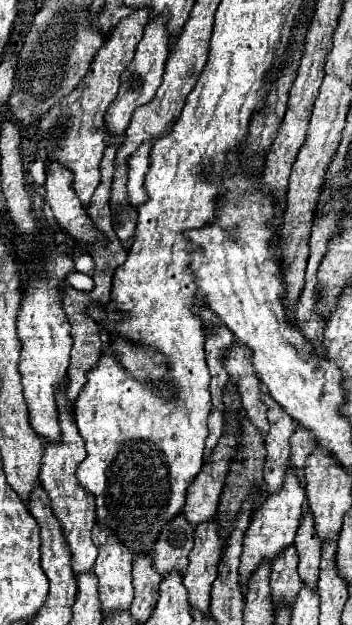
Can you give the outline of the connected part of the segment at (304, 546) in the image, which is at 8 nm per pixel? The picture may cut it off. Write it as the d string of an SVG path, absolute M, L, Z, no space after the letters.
M312 512L302 514L300 528L296 532L294 546L300 554L298 572L302 576L302 582L310 588L316 588L318 584L318 564L320 564L320 540L316 540L316 530L312 528Z

